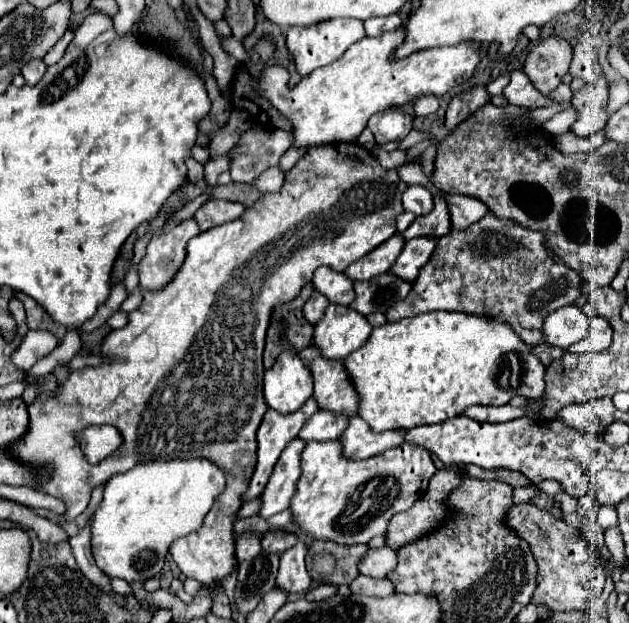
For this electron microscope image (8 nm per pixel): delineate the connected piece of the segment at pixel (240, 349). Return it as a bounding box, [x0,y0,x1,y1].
[17,143,405,583]

